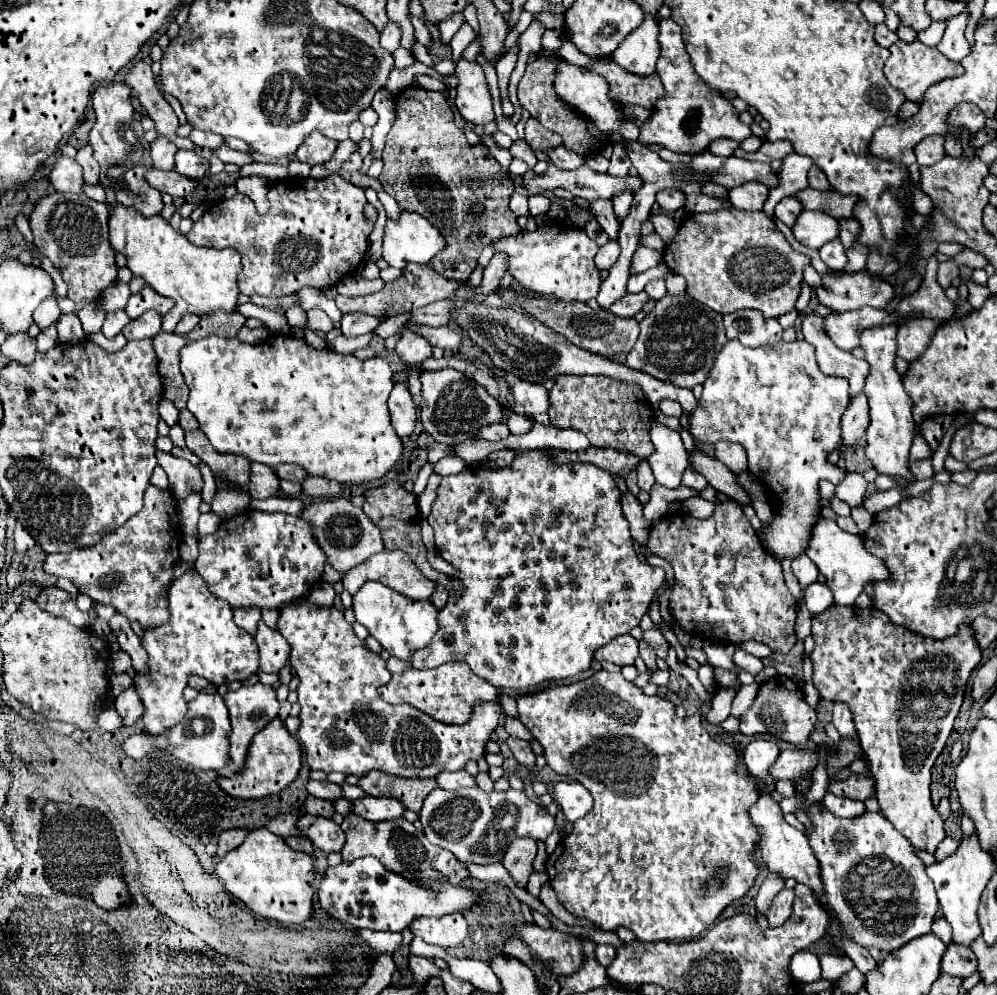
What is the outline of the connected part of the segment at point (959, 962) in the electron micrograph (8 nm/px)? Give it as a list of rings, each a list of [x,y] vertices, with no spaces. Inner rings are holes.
[[[949,944],[941,958],[941,972],[957,978],[967,978],[977,970],[977,958],[969,946]]]

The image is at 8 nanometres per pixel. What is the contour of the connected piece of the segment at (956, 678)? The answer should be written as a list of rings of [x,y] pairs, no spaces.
[[[831,606],[827,612],[813,618],[811,634],[815,638],[815,650],[811,652],[813,682],[821,698],[847,702],[851,708],[861,748],[875,778],[875,798],[883,816],[913,844],[913,848],[933,854],[937,844],[945,838],[945,830],[943,820],[931,802],[931,766],[953,730],[953,720],[963,704],[967,680],[973,668],[981,662],[981,648],[975,640],[973,626],[961,624],[957,634],[945,640],[935,640],[893,624],[885,614],[879,614],[879,610],[873,608]]]

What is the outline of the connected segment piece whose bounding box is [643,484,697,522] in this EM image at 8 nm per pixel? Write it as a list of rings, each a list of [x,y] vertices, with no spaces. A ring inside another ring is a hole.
[[[653,484],[651,488],[651,500],[645,504],[643,512],[645,512],[645,518],[649,522],[657,522],[661,518],[659,512],[667,512],[669,510],[669,504],[671,502],[677,502],[679,496],[695,496],[697,492],[691,490],[691,488],[685,488],[685,486],[679,486],[679,488],[665,488],[665,486],[659,486],[659,484]]]

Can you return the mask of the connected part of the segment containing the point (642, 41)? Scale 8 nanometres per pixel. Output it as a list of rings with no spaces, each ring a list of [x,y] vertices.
[[[645,18],[643,24],[627,38],[627,42],[621,42],[615,54],[611,54],[611,60],[619,64],[623,70],[637,74],[637,76],[649,76],[655,72],[655,62],[659,58],[659,42],[657,42],[657,20],[651,22],[651,18]]]

